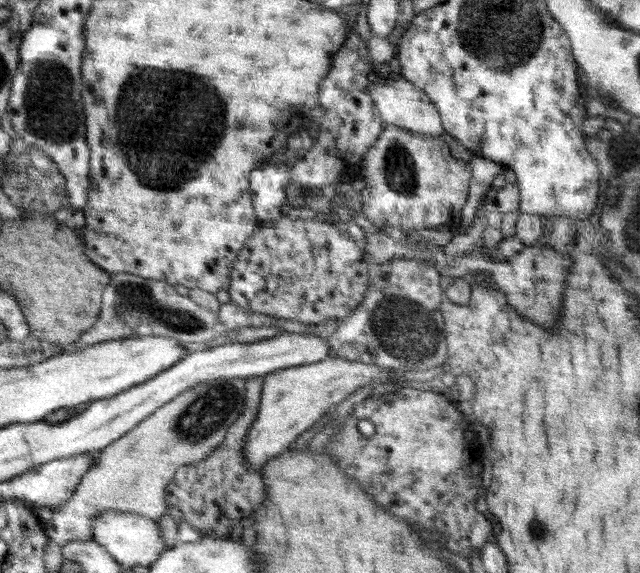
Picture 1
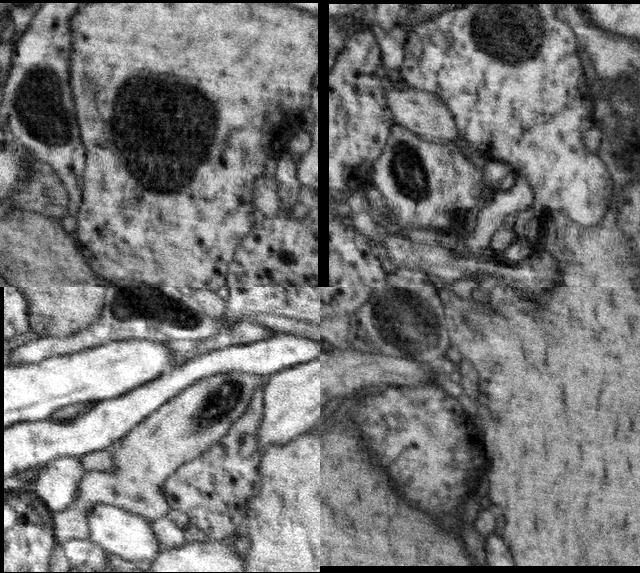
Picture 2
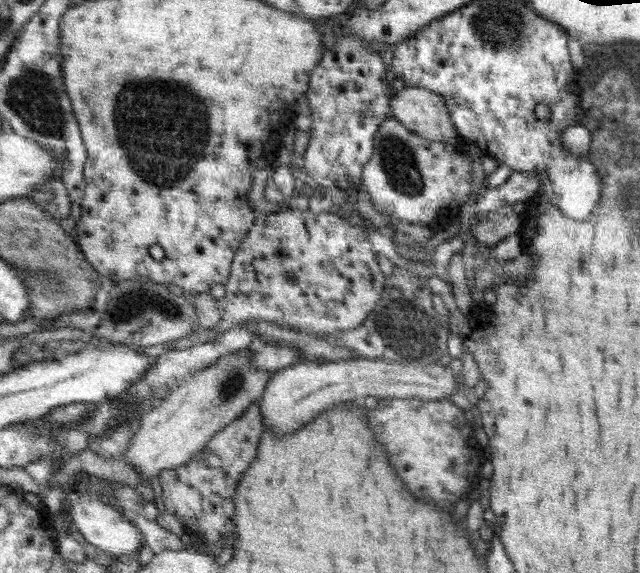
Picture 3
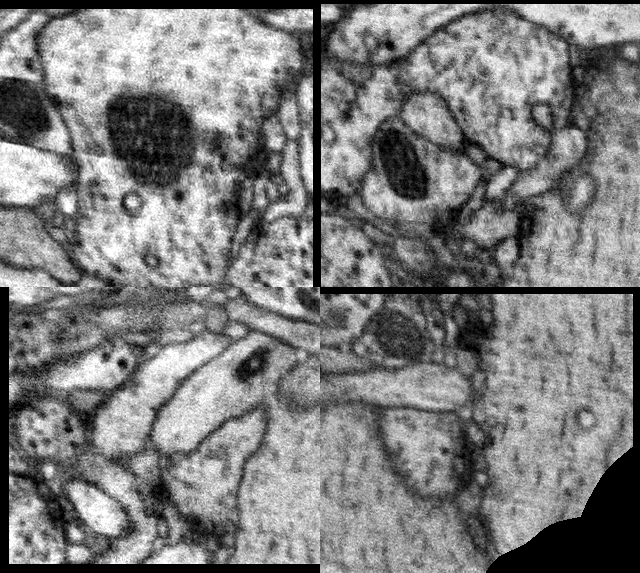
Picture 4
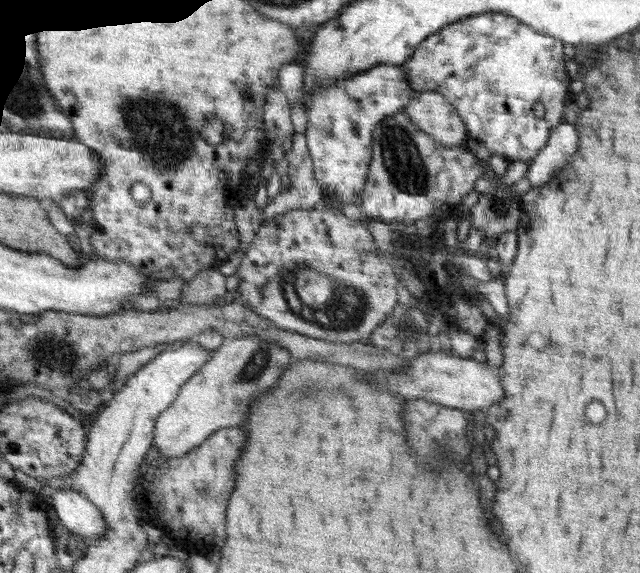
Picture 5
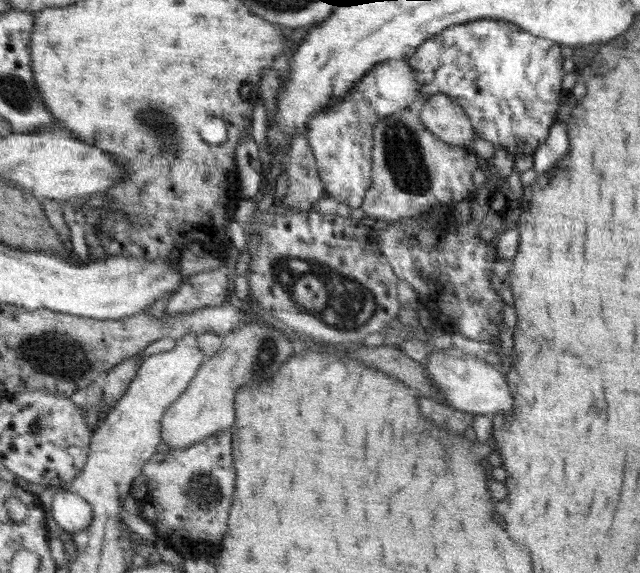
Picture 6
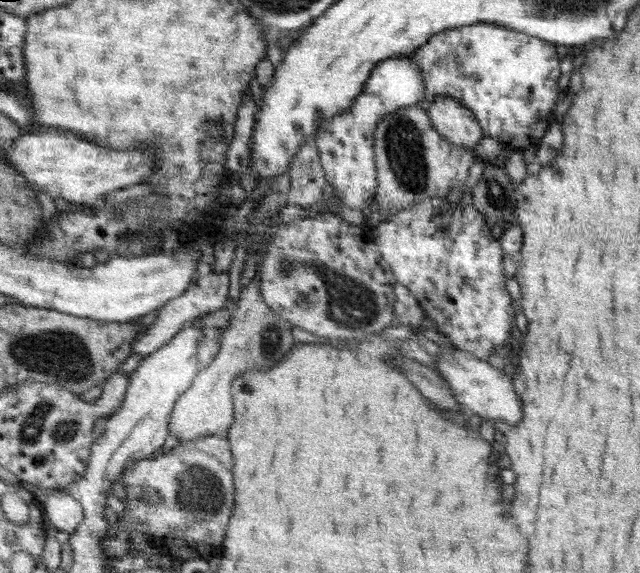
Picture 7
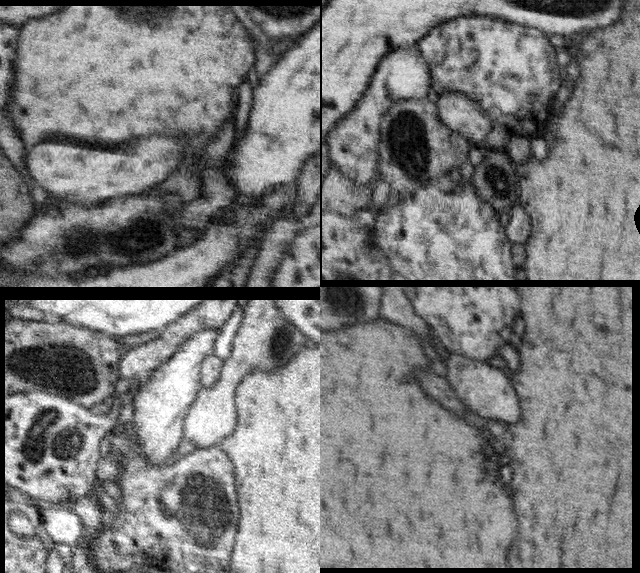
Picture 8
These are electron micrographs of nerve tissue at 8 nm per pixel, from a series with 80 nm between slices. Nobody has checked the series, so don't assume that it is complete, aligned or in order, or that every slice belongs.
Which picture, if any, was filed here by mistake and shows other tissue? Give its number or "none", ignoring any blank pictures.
none

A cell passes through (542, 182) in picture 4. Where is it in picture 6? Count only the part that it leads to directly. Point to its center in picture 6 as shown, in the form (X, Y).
(557, 147)

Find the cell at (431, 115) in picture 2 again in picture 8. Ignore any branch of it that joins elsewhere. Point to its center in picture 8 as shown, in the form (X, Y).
(464, 114)

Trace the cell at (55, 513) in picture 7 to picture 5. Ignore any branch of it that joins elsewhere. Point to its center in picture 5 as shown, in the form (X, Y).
(83, 519)

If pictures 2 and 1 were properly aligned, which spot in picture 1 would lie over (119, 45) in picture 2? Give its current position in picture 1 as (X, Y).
(121, 42)

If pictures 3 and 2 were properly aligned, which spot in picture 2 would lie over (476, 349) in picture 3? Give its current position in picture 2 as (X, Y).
(476, 341)

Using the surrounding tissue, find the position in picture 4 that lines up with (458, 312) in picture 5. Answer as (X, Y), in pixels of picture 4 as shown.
(450, 319)

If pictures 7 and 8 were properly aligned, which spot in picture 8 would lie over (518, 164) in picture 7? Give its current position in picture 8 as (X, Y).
(520, 157)

